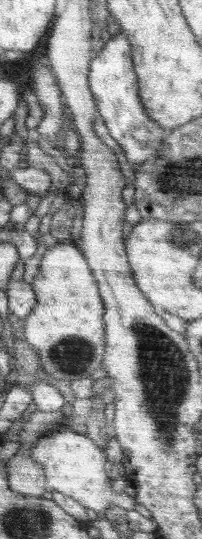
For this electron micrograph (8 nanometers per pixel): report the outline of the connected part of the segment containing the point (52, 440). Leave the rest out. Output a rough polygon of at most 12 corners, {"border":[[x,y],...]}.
{"border":[[67,426],[34,447],[51,490],[96,512],[136,509],[108,455]]}

